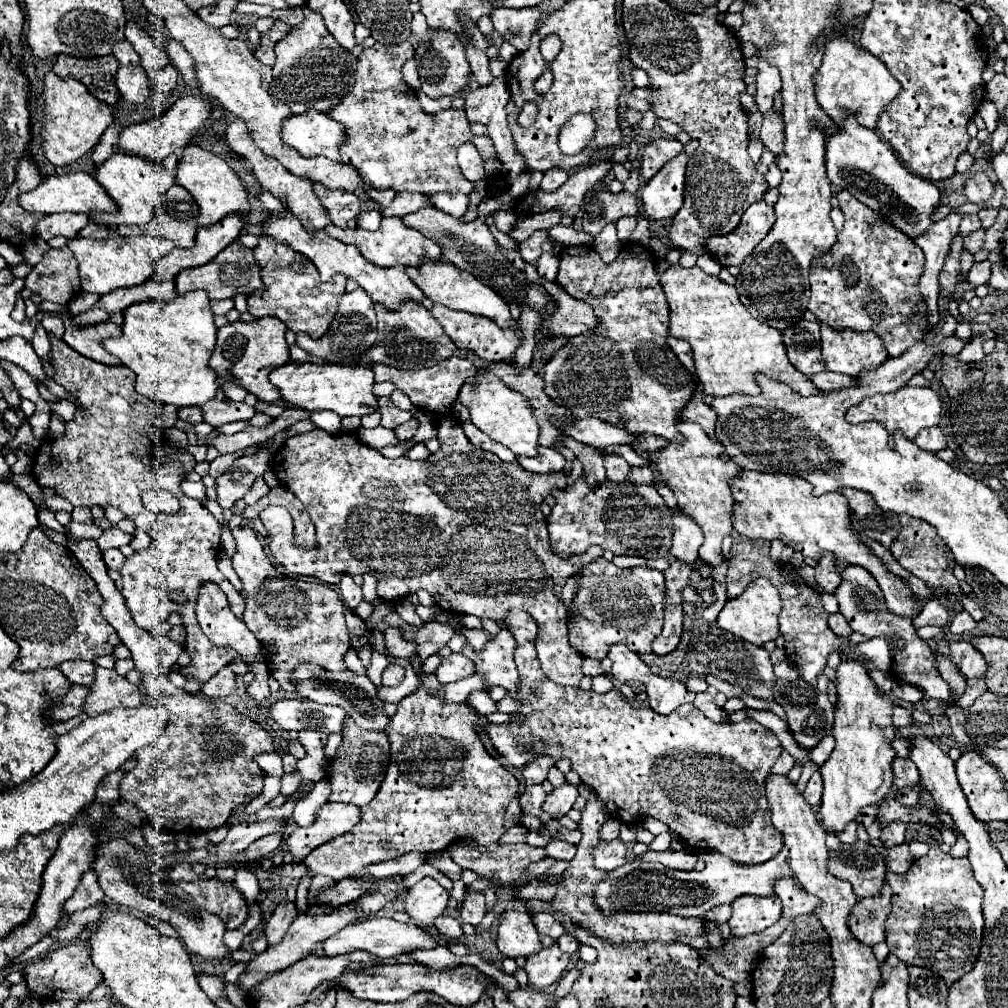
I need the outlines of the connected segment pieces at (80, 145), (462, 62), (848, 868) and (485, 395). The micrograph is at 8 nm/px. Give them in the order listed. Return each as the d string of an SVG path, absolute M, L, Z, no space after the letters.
M53 71L45 75L45 115L41 119L43 123L43 149L45 157L57 165L65 167L81 159L85 153L89 153L101 139L107 125L113 121L111 109L107 103L99 101L85 85L75 81L73 77L57 77Z
M437 31L429 41L419 43L419 47L415 49L415 59L417 59L419 79L421 79L421 91L427 97L431 97L431 99L441 99L447 95L455 97L467 87L469 63L465 57L465 47L455 33Z
M841 843L837 853L829 853L829 871L853 885L857 897L875 897L881 893L887 877L885 861L867 843Z
M479 373L475 387L471 387L471 385L461 387L459 399L463 405L469 407L473 425L477 425L493 441L509 447L515 455L537 457L539 425L537 425L535 409L531 407L529 399L523 397L523 393L509 389L499 377L489 377L489 375Z

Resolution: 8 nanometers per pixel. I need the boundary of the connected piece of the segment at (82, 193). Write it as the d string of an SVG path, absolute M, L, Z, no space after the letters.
M67 173L67 175L51 175L45 177L43 185L21 193L19 197L19 205L25 211L37 211L37 213L63 213L63 211L75 211L75 213L117 213L117 203L111 201L111 197L107 195L107 191L97 183L95 177L91 177L89 173Z

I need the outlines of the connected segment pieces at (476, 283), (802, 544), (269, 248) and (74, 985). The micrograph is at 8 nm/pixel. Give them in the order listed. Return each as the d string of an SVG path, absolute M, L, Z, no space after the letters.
M425 261L419 267L409 267L409 277L413 277L413 281L417 281L417 285L421 285L421 291L433 303L441 303L441 305L445 305L449 309L455 309L455 311L483 315L491 321L497 321L497 325L503 327L503 329L511 329L511 327L517 325L517 321L513 319L513 315L509 311L509 305L503 297L499 297L491 287L483 285L479 279L475 279L469 271L461 271L459 267L455 267L451 263Z
M741 471L737 479L731 481L733 497L739 503L733 515L733 527L739 531L739 535L747 539L779 539L791 549L803 553L803 557L811 557L819 561L823 553L833 553L835 563L845 561L847 565L859 565L867 569L879 583L887 609L893 615L915 619L921 611L919 599L909 589L907 581L893 575L887 565L869 549L861 539L859 533L851 525L851 509L845 501L845 497L839 491L831 491L825 495L815 497L813 487L809 481L795 477L795 475L783 475L783 473L759 473L759 471Z
M259 235L259 245L253 249L253 255L261 267L265 289L247 297L247 311L253 317L273 315L281 319L287 329L295 333L303 331L311 339L323 337L337 313L339 299L346 291L347 278L337 273L328 282L321 282L317 267L307 257L269 235Z
M81 937L79 941L71 945L57 947L55 951L49 951L43 955L43 959L27 963L25 969L25 983L31 995L41 999L73 999L81 1001L89 997L89 993L103 983L103 973L95 969L89 953L89 937Z

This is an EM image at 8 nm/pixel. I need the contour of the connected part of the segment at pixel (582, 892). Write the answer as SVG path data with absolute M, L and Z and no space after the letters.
M589 795L587 799L587 805L583 809L583 817L581 817L581 823L579 823L579 829L583 833L583 841L577 845L579 851L573 859L573 865L563 871L561 877L547 877L547 879L541 879L539 883L549 883L553 881L553 885L557 887L557 893L551 901L547 901L553 911L563 917L565 923L571 923L571 925L577 925L577 927L583 927L587 929L589 933L593 933L595 937L611 943L611 945L625 945L625 943L653 943L653 941L661 941L661 943L673 943L673 941L681 941L683 937L705 937L707 931L705 931L705 919L699 919L699 917L691 917L691 919L685 919L685 917L677 917L677 915L671 915L671 913L655 913L655 911L649 911L649 913L637 913L637 911L617 911L617 913L609 913L605 915L597 905L595 905L595 893L593 889L597 887L597 881L605 879L607 873L605 871L599 871L595 865L593 865L593 849L597 849L599 845L599 829L601 825L609 819L609 813L605 809L605 805L595 797L595 795Z

